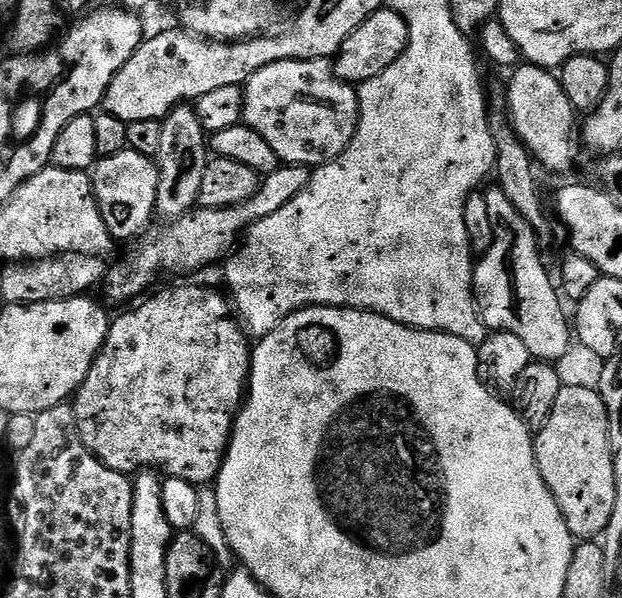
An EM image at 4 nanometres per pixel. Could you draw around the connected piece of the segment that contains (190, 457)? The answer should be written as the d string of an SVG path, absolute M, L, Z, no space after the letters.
M209 287L159 291L149 297L154 299L146 298L137 305L142 307L134 306L129 309L134 311L110 322L103 349L75 396L81 435L91 453L98 455L112 471L129 473L132 467L160 469L174 479L209 485L225 464L235 420L247 394L251 339L224 294L221 296Z

